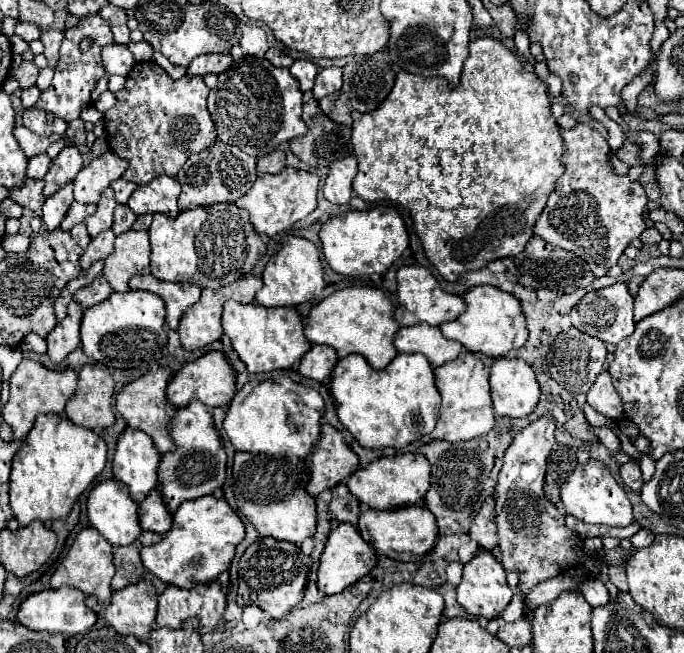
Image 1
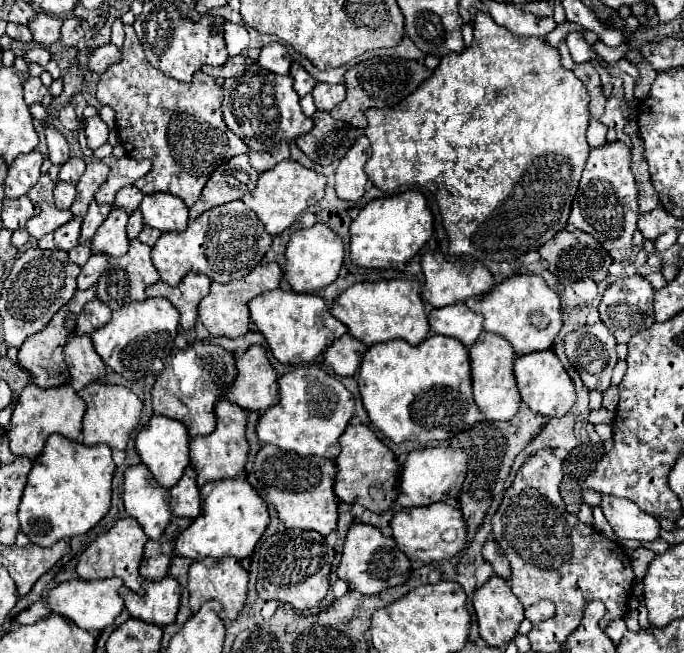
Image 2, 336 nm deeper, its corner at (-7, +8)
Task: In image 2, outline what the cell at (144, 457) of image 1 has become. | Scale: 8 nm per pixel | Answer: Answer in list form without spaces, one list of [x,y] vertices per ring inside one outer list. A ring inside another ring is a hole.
[[[152,415],[148,425],[138,431],[134,443],[136,443],[136,451],[142,459],[142,463],[150,469],[154,479],[166,489],[182,477],[184,469],[190,463],[190,459],[188,459],[188,431],[182,423],[178,423],[174,419],[168,419],[162,415]]]

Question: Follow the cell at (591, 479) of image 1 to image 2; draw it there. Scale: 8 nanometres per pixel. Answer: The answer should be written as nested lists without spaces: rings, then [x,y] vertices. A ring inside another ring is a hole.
[[[606,495],[602,497],[600,507],[618,539],[654,541],[658,537],[658,521],[648,513],[642,513],[642,509],[638,509],[638,505],[634,505],[630,499]]]

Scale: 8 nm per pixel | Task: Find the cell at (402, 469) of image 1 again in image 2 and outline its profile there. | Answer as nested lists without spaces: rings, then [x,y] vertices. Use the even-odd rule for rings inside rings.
[[[428,447],[428,449],[410,451],[400,471],[400,483],[398,483],[400,493],[396,497],[396,505],[420,507],[454,497],[464,479],[464,473],[466,473],[466,453],[462,453],[460,449]]]

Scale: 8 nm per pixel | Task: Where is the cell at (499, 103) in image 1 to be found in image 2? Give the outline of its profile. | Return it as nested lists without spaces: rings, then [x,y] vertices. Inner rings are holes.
[[[478,13],[474,19],[474,41],[464,53],[450,53],[442,57],[442,63],[434,69],[430,75],[430,81],[424,81],[410,97],[400,101],[396,107],[390,109],[368,109],[366,119],[368,127],[364,129],[364,135],[368,137],[372,145],[372,157],[364,165],[364,171],[368,179],[378,187],[382,193],[392,195],[396,187],[402,185],[418,185],[432,191],[432,195],[438,201],[442,223],[450,241],[448,253],[452,257],[474,257],[474,259],[492,259],[492,261],[512,261],[522,253],[536,251],[540,245],[544,245],[548,239],[552,239],[560,229],[566,227],[566,219],[570,213],[572,199],[578,189],[580,173],[588,161],[590,147],[586,143],[586,127],[590,121],[588,113],[588,93],[582,81],[560,63],[558,49],[550,47],[540,37],[518,37],[510,33],[510,29],[496,25],[488,13]]]

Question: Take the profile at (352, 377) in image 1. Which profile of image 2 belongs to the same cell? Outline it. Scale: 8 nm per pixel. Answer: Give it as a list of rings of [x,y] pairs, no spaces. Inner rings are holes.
[[[430,335],[416,347],[406,341],[372,345],[356,379],[370,421],[394,443],[450,439],[480,419],[470,389],[468,349],[454,337]]]

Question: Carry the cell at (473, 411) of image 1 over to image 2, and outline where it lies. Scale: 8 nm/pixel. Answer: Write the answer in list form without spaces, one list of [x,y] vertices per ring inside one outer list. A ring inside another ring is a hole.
[[[482,331],[478,341],[470,349],[472,395],[474,395],[474,401],[476,401],[478,409],[480,409],[480,413],[486,419],[508,421],[510,417],[514,417],[518,413],[520,393],[518,393],[518,387],[516,387],[516,381],[514,381],[514,373],[512,373],[514,359],[516,359],[516,353],[514,353],[512,345],[504,337],[492,335],[488,331]]]

